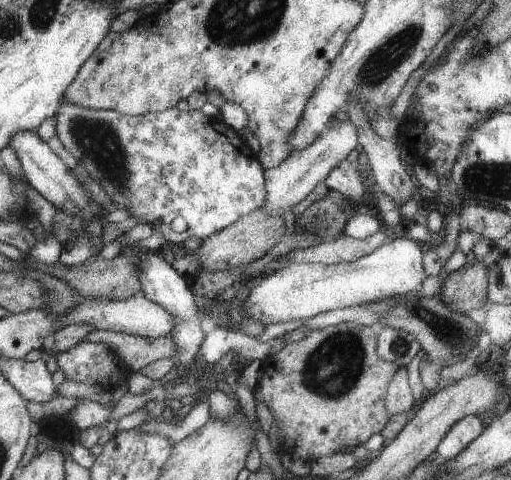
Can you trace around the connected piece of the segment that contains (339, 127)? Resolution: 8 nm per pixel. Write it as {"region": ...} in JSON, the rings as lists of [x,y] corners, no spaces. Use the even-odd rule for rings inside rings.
{"region":[[[334,118],[332,122],[329,130],[324,135],[318,136],[308,147],[290,152],[280,164],[266,169],[266,200],[262,208],[267,215],[288,216],[289,210],[304,199],[318,182],[323,181],[340,160],[353,157],[358,149],[355,126],[349,120],[342,122]]]}

